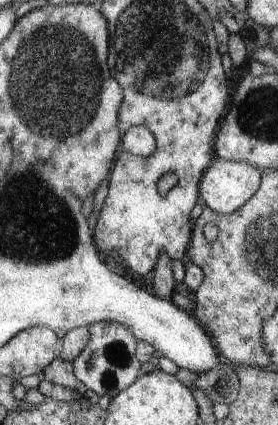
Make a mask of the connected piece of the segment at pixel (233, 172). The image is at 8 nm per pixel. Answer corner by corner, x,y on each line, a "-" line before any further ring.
219,158
202,177
201,203
223,215
233,213
255,195
261,177
255,166

